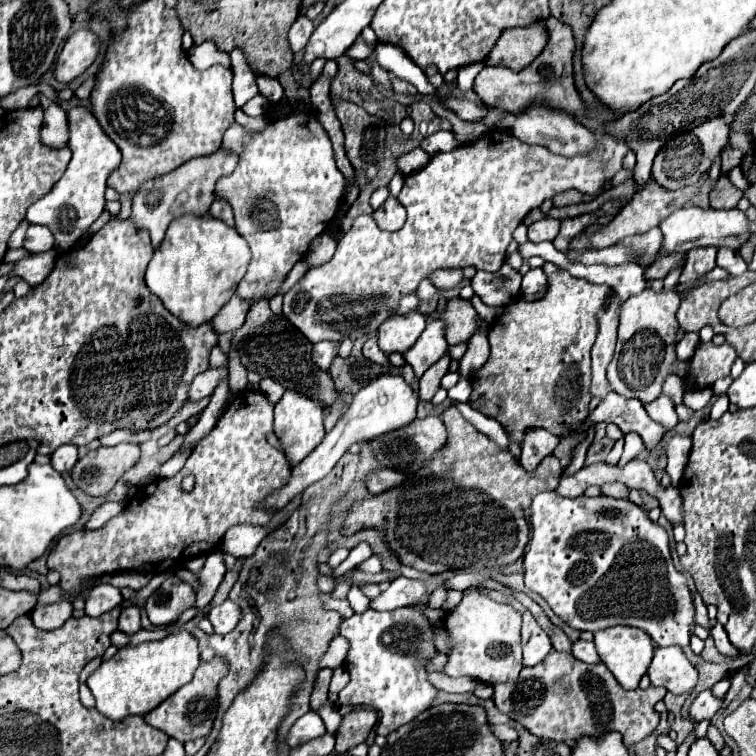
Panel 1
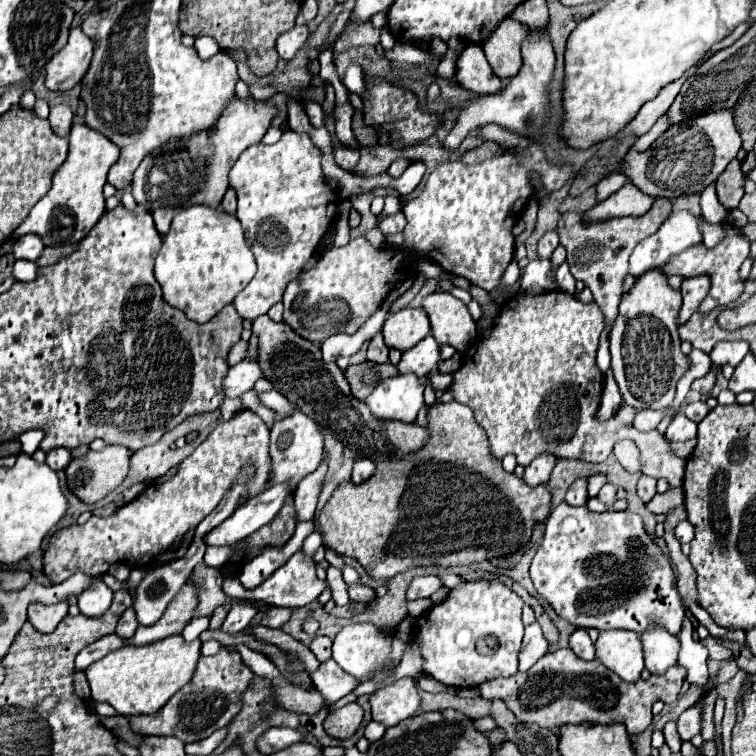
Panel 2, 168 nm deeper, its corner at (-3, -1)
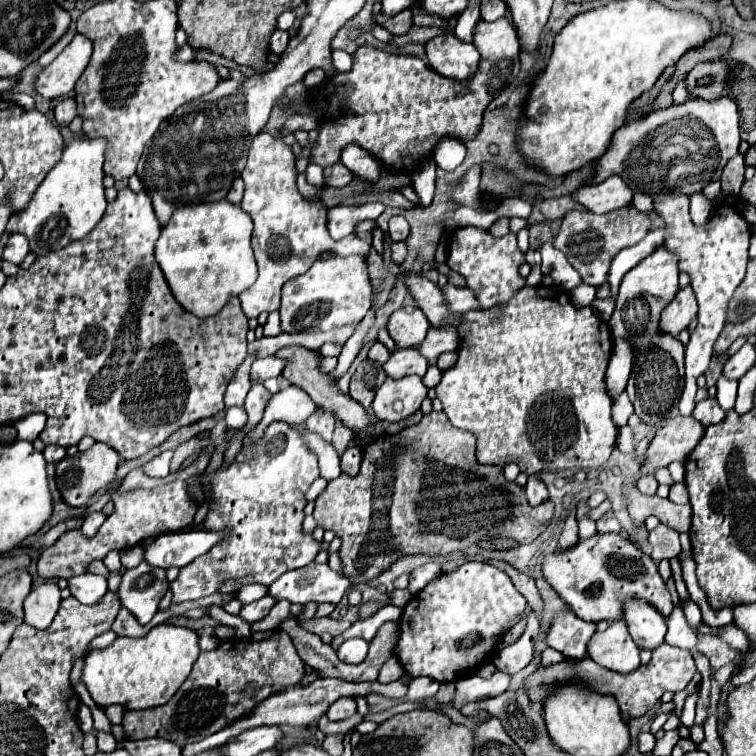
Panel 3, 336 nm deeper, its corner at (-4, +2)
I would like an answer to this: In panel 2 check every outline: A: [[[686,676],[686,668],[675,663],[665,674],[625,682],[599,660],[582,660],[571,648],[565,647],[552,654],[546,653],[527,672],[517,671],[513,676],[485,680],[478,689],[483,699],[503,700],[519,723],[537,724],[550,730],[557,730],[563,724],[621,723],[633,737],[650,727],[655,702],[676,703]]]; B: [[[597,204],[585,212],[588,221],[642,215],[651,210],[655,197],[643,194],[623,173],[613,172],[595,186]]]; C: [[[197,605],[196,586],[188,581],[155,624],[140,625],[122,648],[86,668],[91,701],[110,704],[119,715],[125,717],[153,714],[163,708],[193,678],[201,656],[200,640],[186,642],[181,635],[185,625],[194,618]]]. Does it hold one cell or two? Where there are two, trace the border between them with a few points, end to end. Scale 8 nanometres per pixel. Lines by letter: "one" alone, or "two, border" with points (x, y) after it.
A: one
B: two, border (627, 180), (616, 191), (597, 203)
C: two, border (180, 634), (172, 633), (142, 645), (127, 642)

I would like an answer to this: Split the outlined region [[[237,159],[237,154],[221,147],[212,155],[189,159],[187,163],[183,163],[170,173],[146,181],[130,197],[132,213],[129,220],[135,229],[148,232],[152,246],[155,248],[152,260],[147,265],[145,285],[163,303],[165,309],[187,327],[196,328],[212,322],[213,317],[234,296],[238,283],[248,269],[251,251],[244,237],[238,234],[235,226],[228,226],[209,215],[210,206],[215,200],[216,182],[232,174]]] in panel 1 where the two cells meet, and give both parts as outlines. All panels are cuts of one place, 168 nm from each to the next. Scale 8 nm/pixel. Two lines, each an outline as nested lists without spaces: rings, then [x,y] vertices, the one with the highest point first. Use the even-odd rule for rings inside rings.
[[[221,147],[212,155],[189,159],[187,163],[183,163],[170,173],[156,177],[152,181],[146,181],[130,197],[132,213],[130,213],[129,220],[131,220],[135,229],[146,230],[152,246],[158,248],[164,240],[170,223],[178,217],[187,214],[202,217],[202,215],[209,214],[210,206],[215,200],[216,182],[222,177],[232,174],[237,159],[237,154],[226,151]]]
[[[209,214],[197,217],[183,215],[170,223],[162,244],[155,248],[152,260],[147,265],[145,285],[161,301],[171,315],[180,319],[187,327],[198,327],[212,322],[213,317],[230,301],[238,283],[246,274],[251,258],[248,243],[238,234],[235,226],[228,226]]]

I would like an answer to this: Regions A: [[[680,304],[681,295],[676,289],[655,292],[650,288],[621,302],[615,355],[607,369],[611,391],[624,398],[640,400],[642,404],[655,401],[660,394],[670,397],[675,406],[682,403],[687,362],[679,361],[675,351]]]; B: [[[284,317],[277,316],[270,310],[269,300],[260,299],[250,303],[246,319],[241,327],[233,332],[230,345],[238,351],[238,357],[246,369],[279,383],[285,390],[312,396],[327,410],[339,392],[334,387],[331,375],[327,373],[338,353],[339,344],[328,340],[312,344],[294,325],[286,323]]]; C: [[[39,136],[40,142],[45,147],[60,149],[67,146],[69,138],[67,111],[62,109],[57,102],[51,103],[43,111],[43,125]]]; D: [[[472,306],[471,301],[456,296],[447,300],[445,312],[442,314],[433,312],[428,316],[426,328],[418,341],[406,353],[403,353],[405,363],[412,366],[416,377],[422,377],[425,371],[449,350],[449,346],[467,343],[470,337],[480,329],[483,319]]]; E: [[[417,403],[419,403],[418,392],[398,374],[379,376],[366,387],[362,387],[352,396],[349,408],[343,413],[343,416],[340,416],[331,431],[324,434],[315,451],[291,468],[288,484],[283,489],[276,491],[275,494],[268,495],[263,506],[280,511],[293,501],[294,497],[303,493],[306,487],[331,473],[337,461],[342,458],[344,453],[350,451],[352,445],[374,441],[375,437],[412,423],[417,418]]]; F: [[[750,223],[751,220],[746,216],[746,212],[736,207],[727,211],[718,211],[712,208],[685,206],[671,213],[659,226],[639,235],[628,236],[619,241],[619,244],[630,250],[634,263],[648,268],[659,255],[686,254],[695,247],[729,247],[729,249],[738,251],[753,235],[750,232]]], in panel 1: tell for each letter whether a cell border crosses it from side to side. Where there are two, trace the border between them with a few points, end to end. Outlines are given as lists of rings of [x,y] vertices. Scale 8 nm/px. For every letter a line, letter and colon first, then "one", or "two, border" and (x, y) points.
A: two, border (682, 378), (675, 373), (670, 373), (662, 382), (662, 393)
B: two, border (313, 344), (310, 352), (311, 360), (321, 370), (326, 372)
C: one
D: two, border (428, 319), (440, 317), (444, 321), (445, 341), (449, 345)
E: one
F: two, border (659, 226), (658, 228), (662, 233), (662, 244), (659, 248), (659, 254)

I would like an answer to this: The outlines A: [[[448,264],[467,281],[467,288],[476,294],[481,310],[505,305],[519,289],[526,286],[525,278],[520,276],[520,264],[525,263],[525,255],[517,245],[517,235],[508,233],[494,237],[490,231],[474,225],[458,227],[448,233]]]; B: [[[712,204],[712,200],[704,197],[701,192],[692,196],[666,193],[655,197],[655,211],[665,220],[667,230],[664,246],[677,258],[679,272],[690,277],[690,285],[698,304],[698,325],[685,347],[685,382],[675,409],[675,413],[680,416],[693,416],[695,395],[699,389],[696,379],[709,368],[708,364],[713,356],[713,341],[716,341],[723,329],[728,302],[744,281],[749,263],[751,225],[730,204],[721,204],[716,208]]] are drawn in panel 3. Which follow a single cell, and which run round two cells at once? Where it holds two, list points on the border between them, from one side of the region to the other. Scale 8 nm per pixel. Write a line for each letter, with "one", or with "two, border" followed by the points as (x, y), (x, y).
A: one
B: two, border (689, 196), (688, 211), (690, 220), (695, 226), (703, 226), (708, 221), (713, 208)

